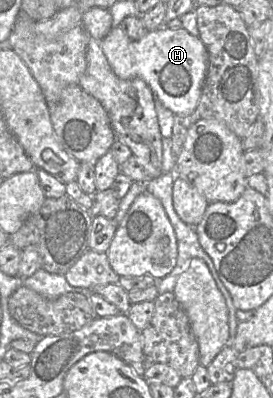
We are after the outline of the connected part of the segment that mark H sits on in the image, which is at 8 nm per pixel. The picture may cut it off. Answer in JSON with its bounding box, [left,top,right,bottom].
[101,27,208,116]

